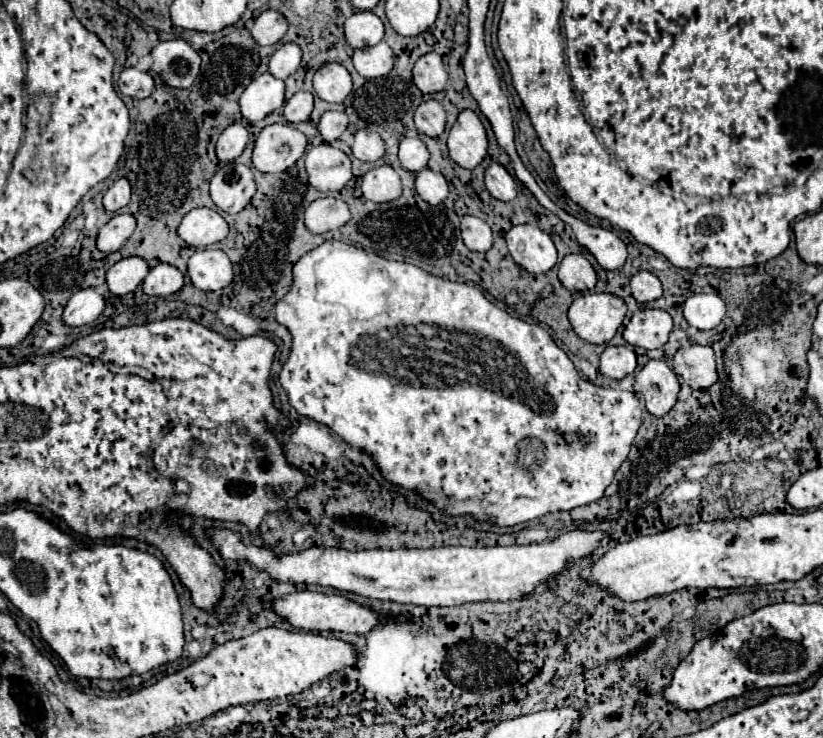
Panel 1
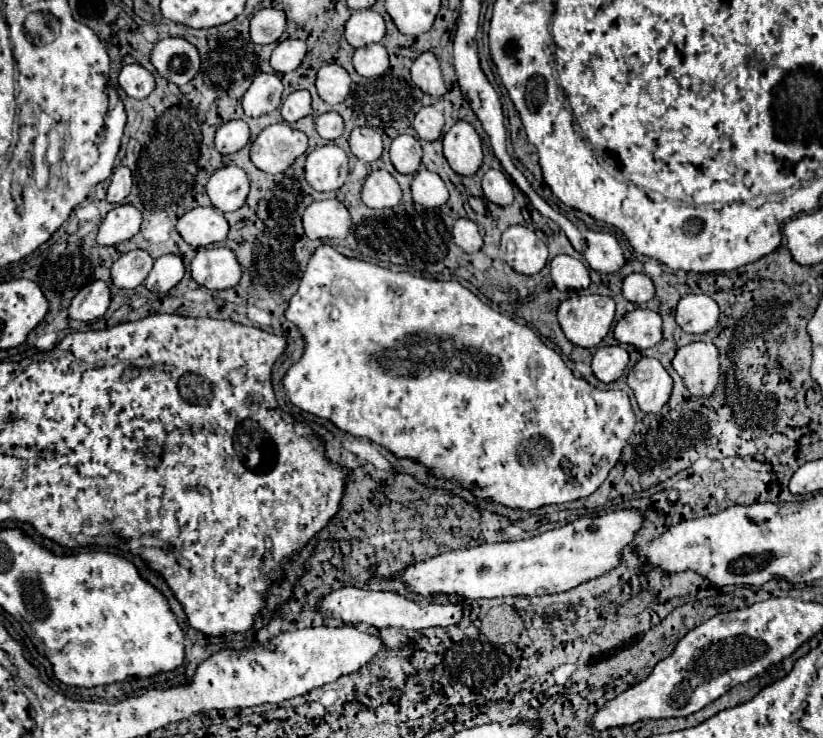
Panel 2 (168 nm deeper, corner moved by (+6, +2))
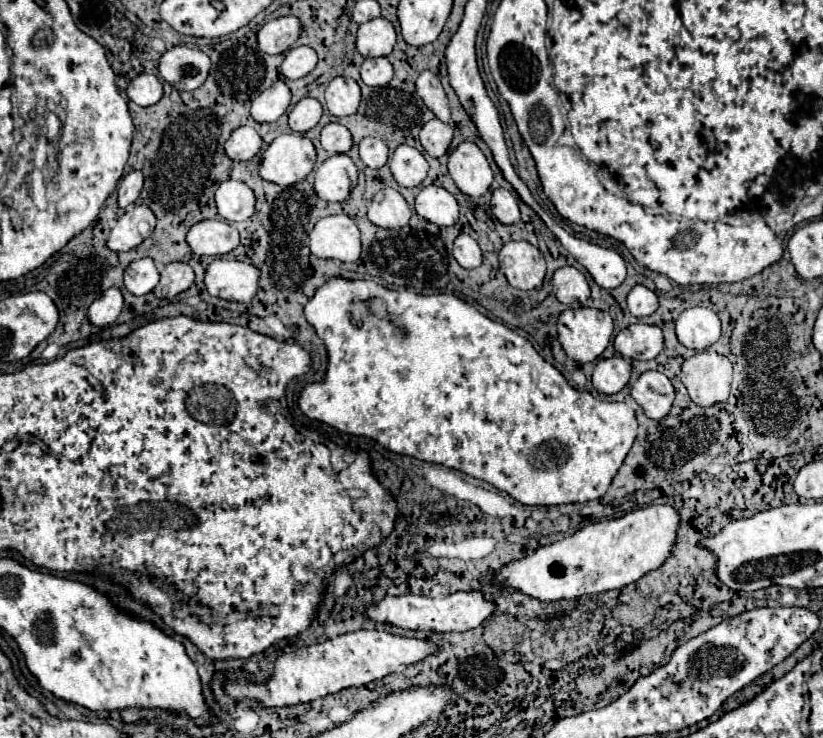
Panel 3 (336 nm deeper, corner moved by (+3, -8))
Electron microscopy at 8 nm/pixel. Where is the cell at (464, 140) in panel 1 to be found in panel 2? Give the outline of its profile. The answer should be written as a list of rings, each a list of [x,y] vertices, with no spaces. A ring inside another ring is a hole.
[[[458,121],[444,135],[444,157],[448,165],[464,177],[474,175],[482,165],[482,141],[474,127],[466,121]]]

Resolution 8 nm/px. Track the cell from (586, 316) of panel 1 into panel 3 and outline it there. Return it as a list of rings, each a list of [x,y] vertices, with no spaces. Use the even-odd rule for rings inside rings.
[[[567,309],[559,315],[557,333],[567,357],[587,363],[595,361],[607,349],[613,335],[613,319],[599,309]]]

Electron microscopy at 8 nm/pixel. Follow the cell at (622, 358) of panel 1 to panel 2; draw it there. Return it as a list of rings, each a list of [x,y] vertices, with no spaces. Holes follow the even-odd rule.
[[[620,345],[616,347],[598,347],[592,357],[592,371],[598,381],[612,383],[616,381],[628,365],[628,351]]]

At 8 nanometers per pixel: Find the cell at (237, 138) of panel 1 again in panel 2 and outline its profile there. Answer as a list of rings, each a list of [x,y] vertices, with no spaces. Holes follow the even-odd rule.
[[[234,119],[224,123],[218,131],[216,131],[216,149],[222,155],[230,155],[240,151],[250,139],[250,129],[242,119]]]

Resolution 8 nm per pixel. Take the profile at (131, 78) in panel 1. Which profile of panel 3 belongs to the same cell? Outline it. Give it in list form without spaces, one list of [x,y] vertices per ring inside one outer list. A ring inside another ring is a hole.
[[[141,73],[129,83],[125,93],[133,103],[137,103],[141,107],[149,107],[149,105],[155,105],[161,99],[163,87],[161,87],[161,81],[155,75]]]

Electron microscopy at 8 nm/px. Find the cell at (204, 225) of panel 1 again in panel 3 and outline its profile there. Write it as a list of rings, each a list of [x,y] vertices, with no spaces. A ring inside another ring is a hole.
[[[205,219],[187,231],[187,243],[199,257],[225,255],[239,245],[239,231],[221,219]]]

